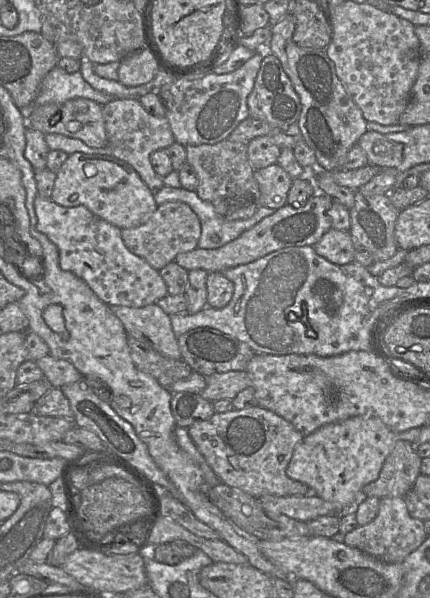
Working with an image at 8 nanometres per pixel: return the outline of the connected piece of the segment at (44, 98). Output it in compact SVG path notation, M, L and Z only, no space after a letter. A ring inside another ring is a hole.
M56 66L43 78L34 101L19 108L19 111L27 119L40 105L62 103L75 98L91 99L101 106L116 99L110 94L94 89L85 81L80 71L67 73Z

